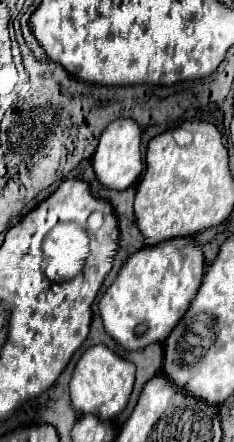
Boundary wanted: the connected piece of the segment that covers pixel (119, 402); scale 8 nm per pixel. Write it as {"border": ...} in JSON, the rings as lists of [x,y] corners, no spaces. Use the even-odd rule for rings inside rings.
{"border":[[[94,345],[88,347],[80,361],[76,363],[72,381],[70,381],[70,405],[76,413],[96,413],[98,417],[112,419],[116,417],[128,403],[132,385],[134,385],[134,373],[136,365],[132,361],[122,359],[114,351],[110,351],[106,345]]]}

